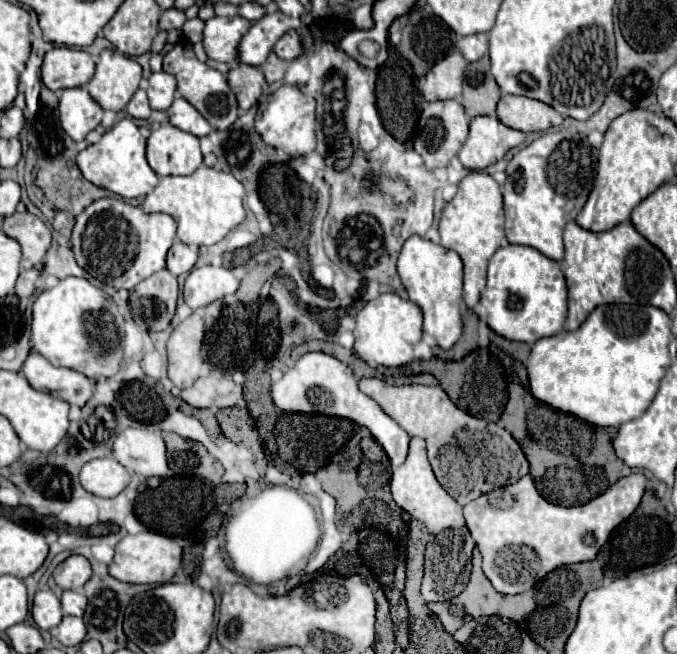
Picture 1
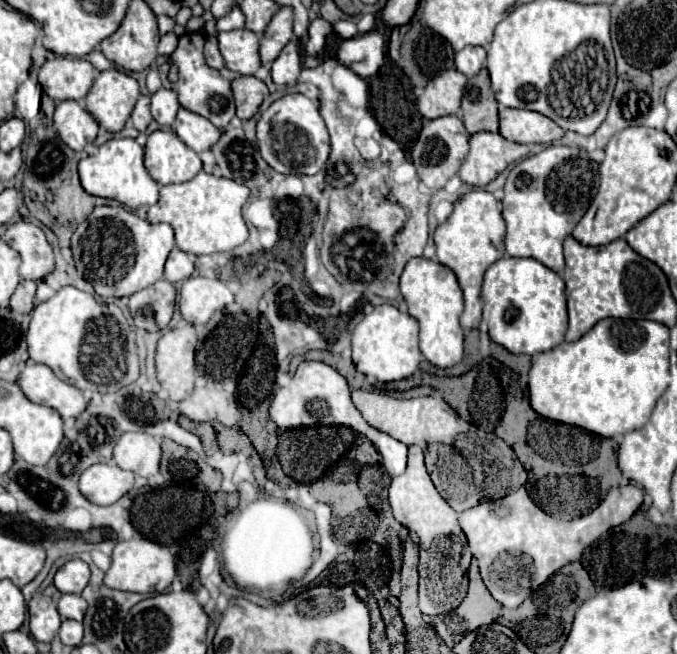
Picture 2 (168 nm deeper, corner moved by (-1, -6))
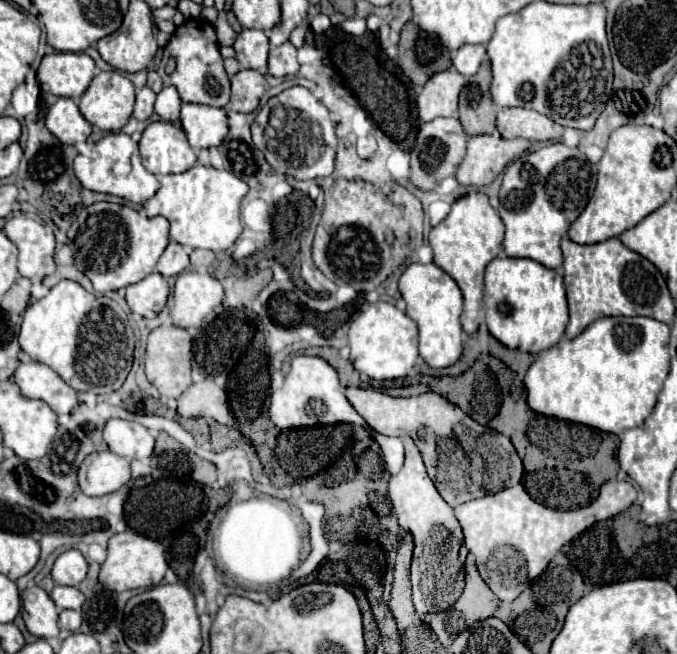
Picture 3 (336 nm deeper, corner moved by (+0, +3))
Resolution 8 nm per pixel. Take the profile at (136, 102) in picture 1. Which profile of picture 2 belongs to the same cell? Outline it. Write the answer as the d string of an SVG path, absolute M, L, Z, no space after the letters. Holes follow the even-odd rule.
M140 96L134 110L132 110L132 126L140 132L146 130L146 126L152 122L152 114L150 114L150 96Z

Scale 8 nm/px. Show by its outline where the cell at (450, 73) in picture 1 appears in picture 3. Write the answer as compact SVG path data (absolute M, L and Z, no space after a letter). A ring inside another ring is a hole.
M449 67L435 73L417 97L417 111L423 121L433 121L433 117L457 117L457 99L465 77L457 69Z

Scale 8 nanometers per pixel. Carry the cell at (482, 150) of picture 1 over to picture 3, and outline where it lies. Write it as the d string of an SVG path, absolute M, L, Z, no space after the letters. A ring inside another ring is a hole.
M497 131L491 135L473 135L467 141L467 155L455 177L461 185L489 185L509 161L521 157L529 147L527 139L503 139Z

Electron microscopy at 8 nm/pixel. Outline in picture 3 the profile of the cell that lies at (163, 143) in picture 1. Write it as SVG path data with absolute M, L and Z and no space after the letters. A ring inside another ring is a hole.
M169 121L151 123L139 141L141 159L153 175L183 173L197 163L197 153L189 145L181 127Z

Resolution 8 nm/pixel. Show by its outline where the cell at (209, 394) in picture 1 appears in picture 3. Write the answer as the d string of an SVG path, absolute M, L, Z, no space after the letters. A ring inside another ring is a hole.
M213 381L193 383L179 399L177 413L181 417L211 417L217 423L233 425L235 417L229 409L227 393Z

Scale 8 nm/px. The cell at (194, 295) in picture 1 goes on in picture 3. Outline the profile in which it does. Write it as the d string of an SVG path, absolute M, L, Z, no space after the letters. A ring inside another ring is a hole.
M185 271L177 277L171 317L177 327L199 327L203 319L221 303L223 287L209 273Z

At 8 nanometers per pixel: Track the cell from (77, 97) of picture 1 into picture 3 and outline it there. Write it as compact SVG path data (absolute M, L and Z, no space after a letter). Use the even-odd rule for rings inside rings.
M59 97L45 117L47 129L67 145L85 141L91 135L91 123L81 115L77 103L69 97Z

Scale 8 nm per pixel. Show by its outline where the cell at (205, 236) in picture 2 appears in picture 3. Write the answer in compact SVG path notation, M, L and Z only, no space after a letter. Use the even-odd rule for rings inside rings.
M195 165L179 175L161 175L159 191L145 201L147 217L163 215L171 223L171 237L189 247L201 247L211 251L229 249L241 235L239 205L249 191L247 183L235 177L231 171L219 171L215 167Z

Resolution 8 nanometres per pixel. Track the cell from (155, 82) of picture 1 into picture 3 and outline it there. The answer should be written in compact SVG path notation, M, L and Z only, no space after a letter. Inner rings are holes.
M173 85L163 87L157 93L157 101L155 101L155 113L163 119L163 121L177 121L179 119L179 107L181 107L181 97L177 93L177 89Z

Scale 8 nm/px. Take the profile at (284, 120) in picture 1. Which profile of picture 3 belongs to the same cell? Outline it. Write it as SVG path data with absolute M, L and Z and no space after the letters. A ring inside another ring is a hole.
M289 87L279 95L271 97L267 105L257 113L251 135L255 147L265 155L269 165L279 173L291 175L299 181L317 179L331 175L335 151L337 151L337 135L329 111L321 101L317 101L309 89L305 87Z

